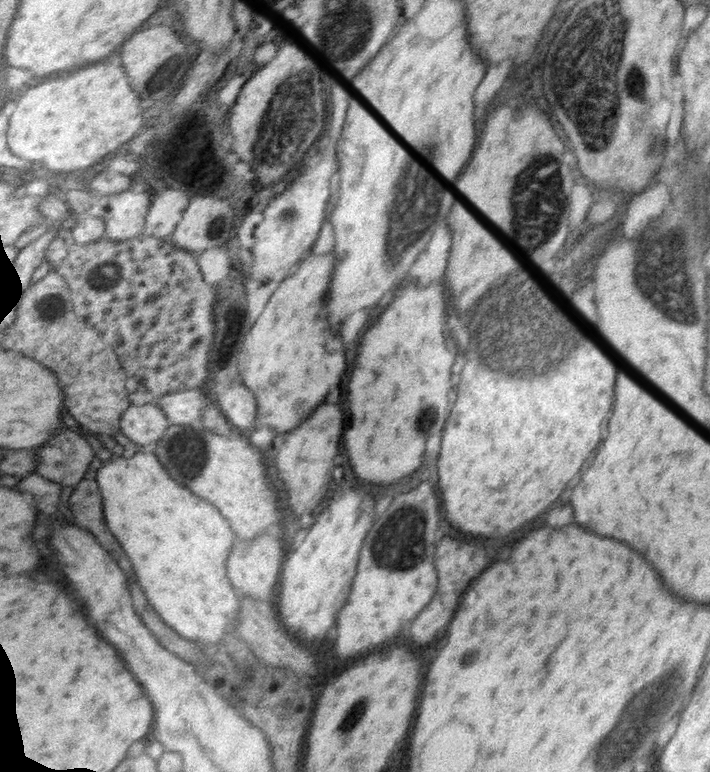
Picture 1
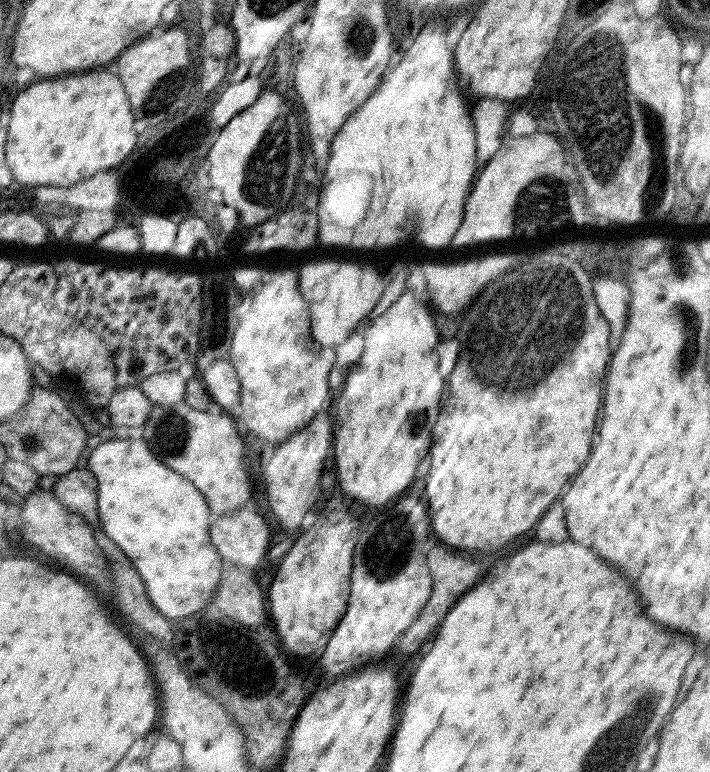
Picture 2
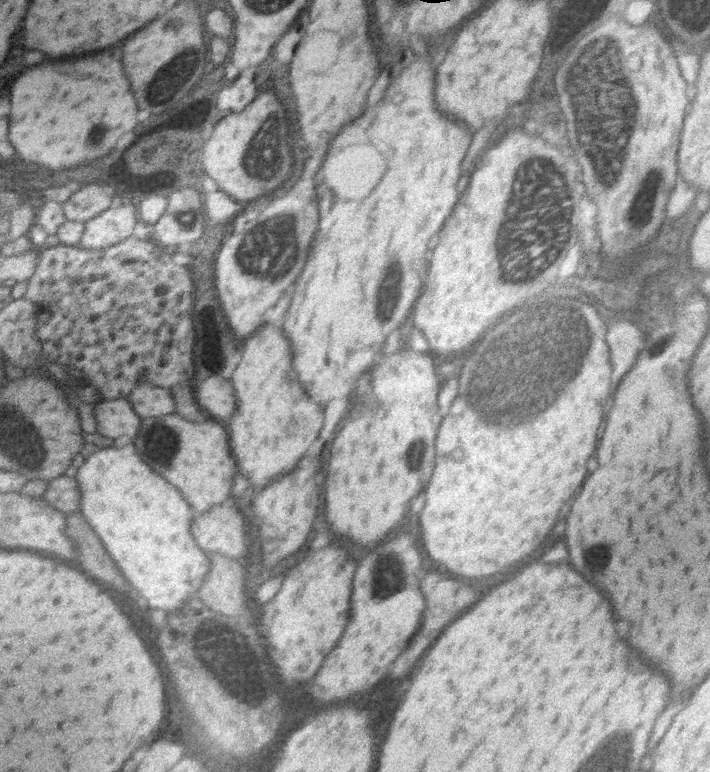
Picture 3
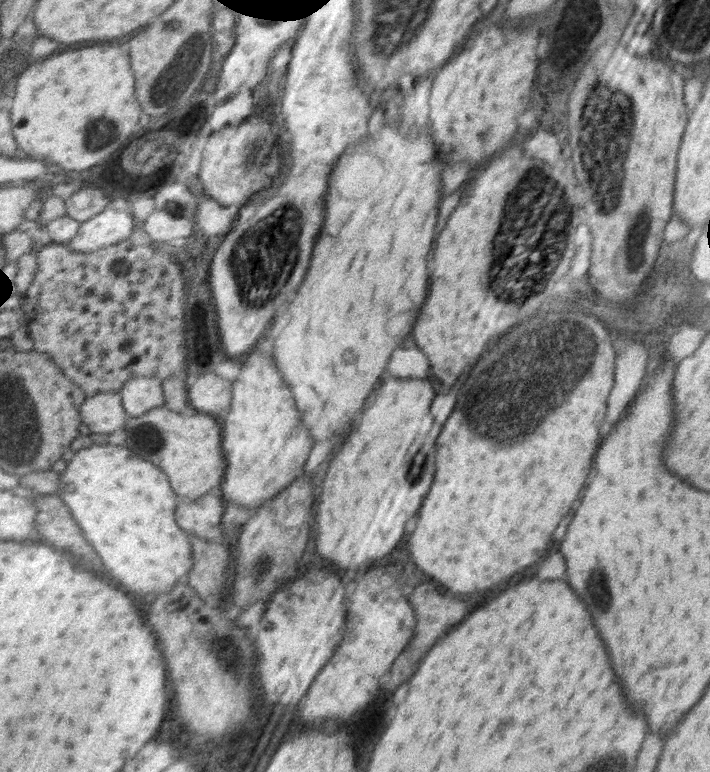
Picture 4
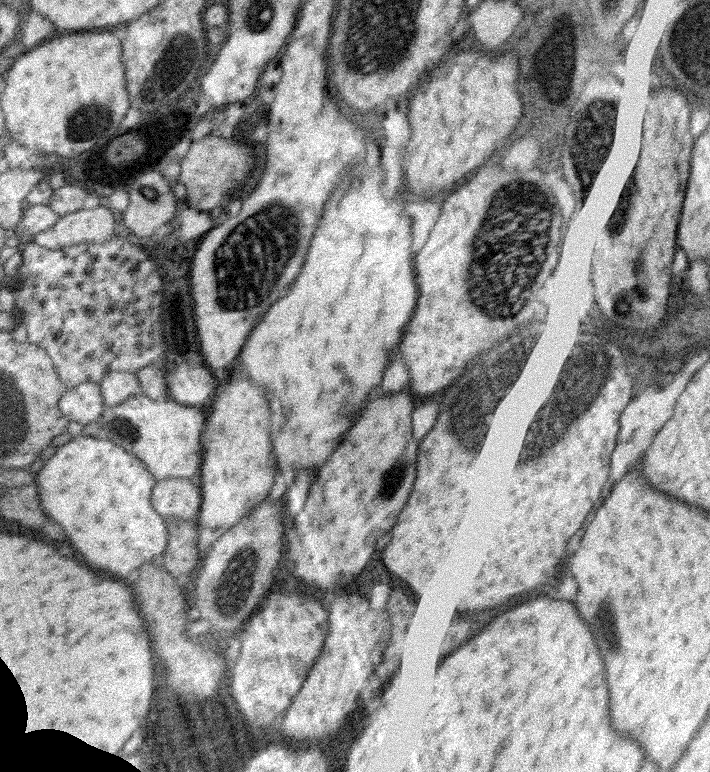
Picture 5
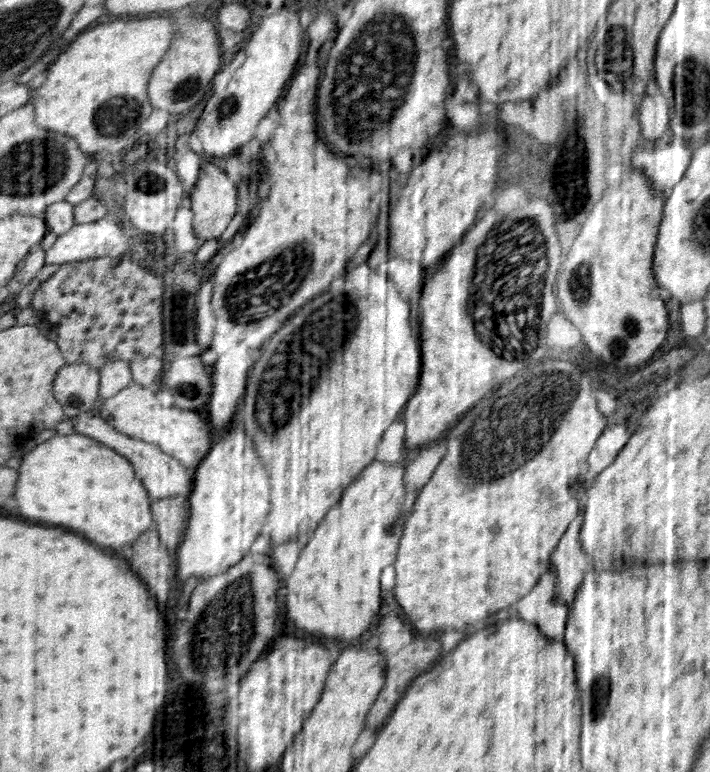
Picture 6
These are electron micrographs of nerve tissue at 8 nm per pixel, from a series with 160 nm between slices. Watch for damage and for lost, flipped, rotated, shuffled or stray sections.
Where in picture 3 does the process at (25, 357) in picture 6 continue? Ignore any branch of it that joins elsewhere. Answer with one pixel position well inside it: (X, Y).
(29, 429)

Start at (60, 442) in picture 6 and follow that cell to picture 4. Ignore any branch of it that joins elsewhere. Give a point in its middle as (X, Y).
(125, 504)

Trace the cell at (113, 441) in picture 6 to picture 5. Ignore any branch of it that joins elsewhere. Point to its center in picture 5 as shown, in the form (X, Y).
(176, 498)

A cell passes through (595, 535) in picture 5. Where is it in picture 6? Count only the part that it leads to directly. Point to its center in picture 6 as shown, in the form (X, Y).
(658, 651)

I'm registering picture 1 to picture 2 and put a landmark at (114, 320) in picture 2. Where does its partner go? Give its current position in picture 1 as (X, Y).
(118, 341)

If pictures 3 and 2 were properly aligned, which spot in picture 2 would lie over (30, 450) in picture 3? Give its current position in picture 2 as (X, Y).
(30, 437)

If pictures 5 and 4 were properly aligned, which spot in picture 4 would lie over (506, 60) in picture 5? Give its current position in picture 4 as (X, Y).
(521, 65)

